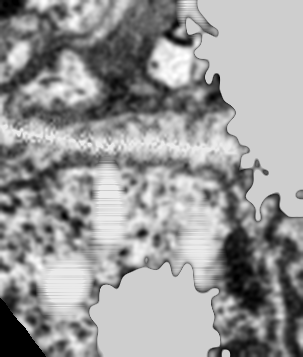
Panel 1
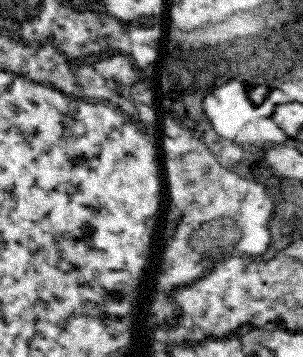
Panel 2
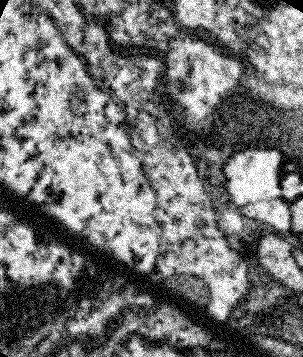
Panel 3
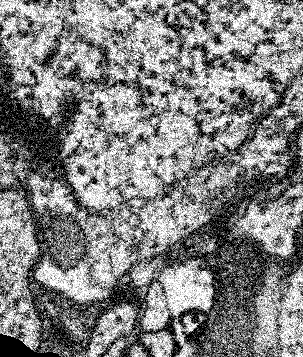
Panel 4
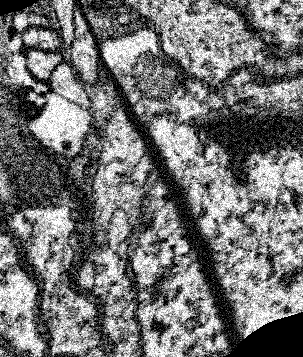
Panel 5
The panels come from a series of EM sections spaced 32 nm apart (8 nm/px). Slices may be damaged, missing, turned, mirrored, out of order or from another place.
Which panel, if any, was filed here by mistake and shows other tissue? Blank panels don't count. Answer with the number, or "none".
none

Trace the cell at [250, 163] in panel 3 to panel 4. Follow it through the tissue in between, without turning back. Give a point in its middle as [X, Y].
[188, 286]

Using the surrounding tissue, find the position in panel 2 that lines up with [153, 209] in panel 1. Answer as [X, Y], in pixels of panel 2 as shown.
[151, 196]

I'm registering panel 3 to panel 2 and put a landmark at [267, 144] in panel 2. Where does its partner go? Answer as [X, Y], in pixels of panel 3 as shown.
[272, 230]

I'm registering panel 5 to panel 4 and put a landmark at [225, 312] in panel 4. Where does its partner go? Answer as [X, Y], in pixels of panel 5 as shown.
[16, 133]

